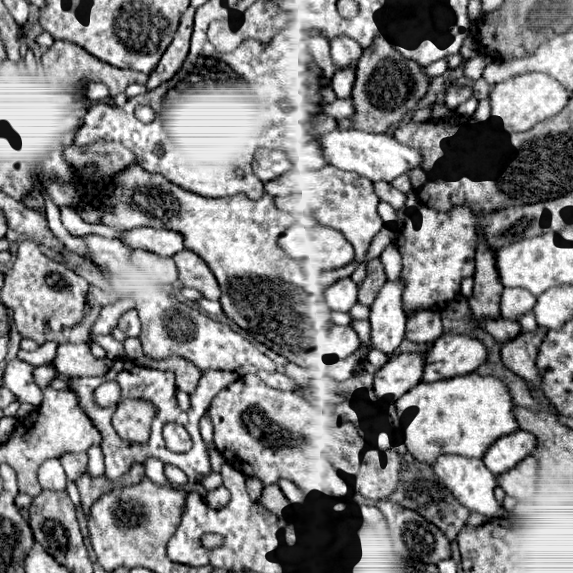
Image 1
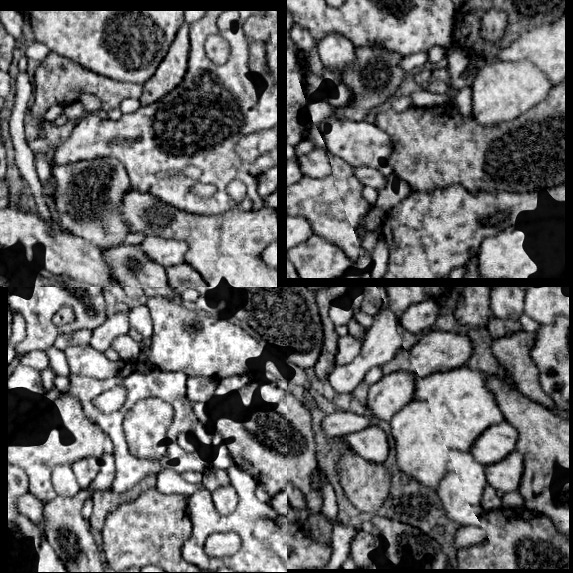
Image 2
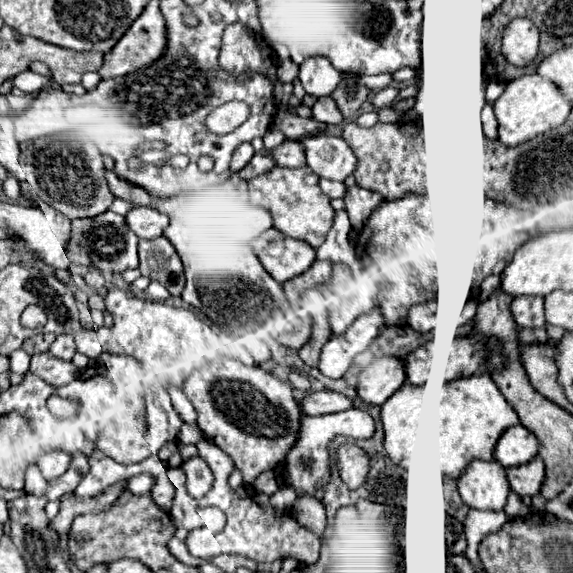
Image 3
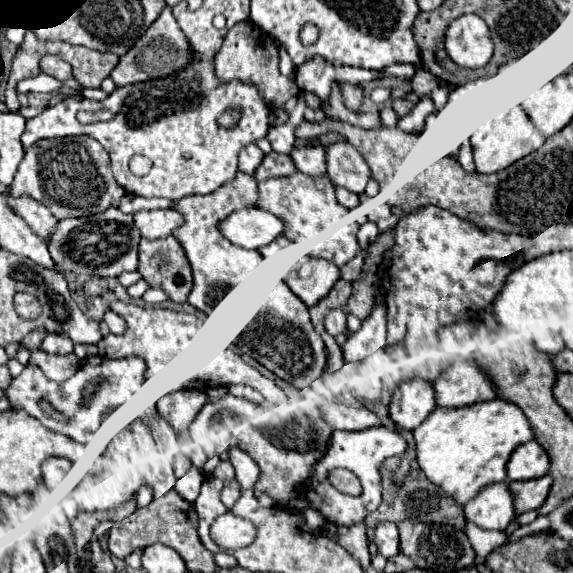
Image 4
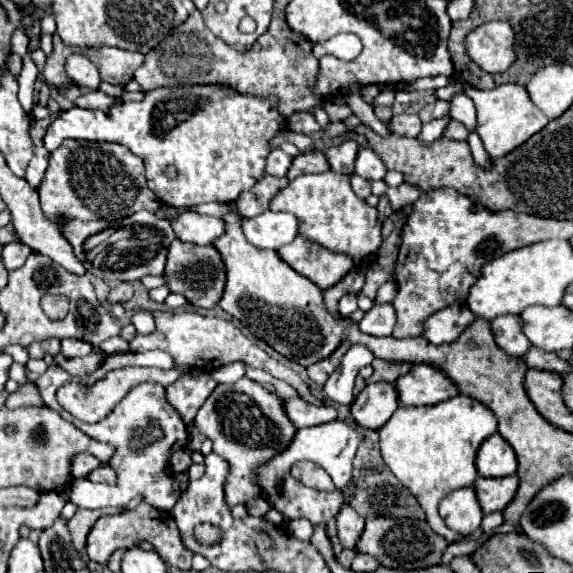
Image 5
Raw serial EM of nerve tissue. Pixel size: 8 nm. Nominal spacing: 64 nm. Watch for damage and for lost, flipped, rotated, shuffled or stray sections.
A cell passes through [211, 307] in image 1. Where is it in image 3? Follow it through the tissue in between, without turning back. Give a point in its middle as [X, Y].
[156, 292]

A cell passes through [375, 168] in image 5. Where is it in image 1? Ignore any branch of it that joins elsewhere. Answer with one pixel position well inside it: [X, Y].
[378, 157]

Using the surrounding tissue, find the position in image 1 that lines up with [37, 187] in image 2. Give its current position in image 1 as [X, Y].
[43, 173]

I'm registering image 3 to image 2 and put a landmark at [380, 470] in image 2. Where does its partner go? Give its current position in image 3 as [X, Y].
[370, 450]

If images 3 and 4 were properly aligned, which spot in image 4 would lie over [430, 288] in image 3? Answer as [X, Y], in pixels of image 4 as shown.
[456, 310]

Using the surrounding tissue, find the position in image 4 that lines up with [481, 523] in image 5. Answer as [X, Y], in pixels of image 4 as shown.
[508, 524]

